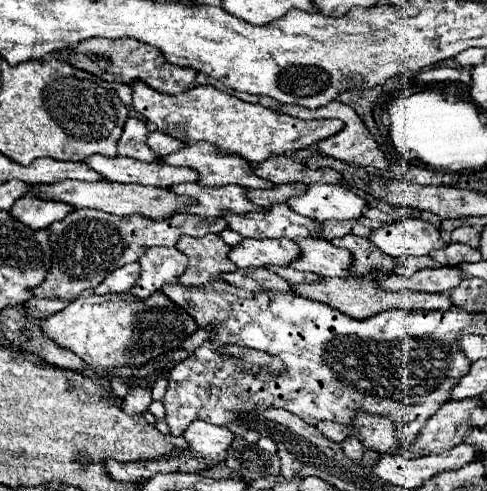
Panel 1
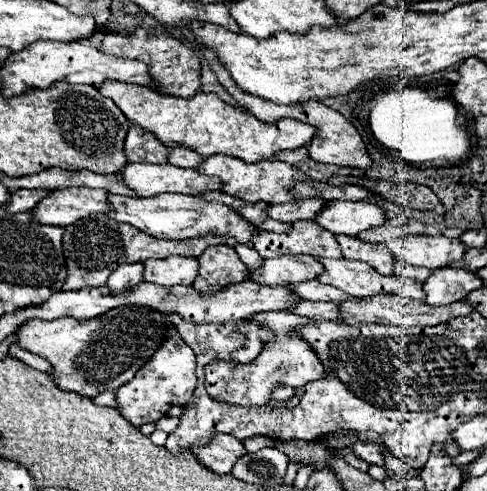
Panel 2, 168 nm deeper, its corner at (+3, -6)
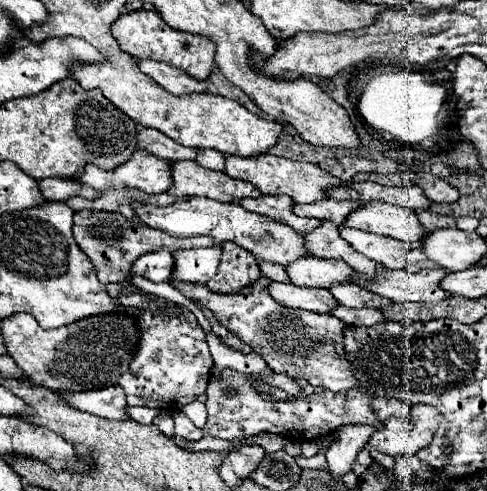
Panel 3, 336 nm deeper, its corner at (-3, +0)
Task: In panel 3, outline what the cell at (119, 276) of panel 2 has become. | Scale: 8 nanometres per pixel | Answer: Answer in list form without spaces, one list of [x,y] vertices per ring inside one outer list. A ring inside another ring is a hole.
[[[159,248],[159,250],[139,256],[139,260],[135,260],[131,272],[139,274],[147,280],[153,280],[153,282],[165,282],[171,278],[173,268],[175,268],[173,254],[165,248]]]

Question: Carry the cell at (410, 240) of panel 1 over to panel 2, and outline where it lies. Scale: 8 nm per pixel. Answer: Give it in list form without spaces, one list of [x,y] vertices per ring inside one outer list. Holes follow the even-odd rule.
[[[443,234],[401,236],[387,242],[387,248],[393,254],[393,258],[415,266],[425,266],[431,270],[443,268],[451,260],[461,260],[461,256],[465,254],[465,246],[457,238],[447,238]]]

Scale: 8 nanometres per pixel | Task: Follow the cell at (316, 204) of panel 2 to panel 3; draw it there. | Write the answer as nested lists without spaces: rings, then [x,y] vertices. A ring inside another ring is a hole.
[[[319,200],[319,202],[311,202],[311,204],[295,204],[293,212],[297,216],[313,216],[319,220],[331,220],[337,226],[341,226],[347,216],[355,210],[363,208],[361,202],[357,200],[345,200],[345,202],[337,202],[337,200]]]

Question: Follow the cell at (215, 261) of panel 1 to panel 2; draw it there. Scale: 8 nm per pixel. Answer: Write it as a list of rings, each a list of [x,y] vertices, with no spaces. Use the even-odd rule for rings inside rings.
[[[209,246],[199,256],[199,274],[193,282],[197,292],[215,292],[227,284],[245,280],[247,266],[231,246]]]

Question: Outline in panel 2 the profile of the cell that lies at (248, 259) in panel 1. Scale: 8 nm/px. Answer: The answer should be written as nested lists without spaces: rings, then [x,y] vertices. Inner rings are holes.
[[[285,254],[275,258],[265,258],[257,270],[247,274],[249,280],[267,286],[279,286],[289,282],[301,282],[309,278],[317,278],[323,266],[317,258],[309,258],[305,254]]]

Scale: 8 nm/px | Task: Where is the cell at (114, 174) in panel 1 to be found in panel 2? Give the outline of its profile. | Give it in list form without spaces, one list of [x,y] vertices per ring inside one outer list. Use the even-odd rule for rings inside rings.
[[[127,164],[121,172],[125,186],[137,196],[155,196],[163,192],[201,194],[207,190],[219,190],[221,184],[213,176],[203,176],[191,168],[177,168],[171,164]]]

